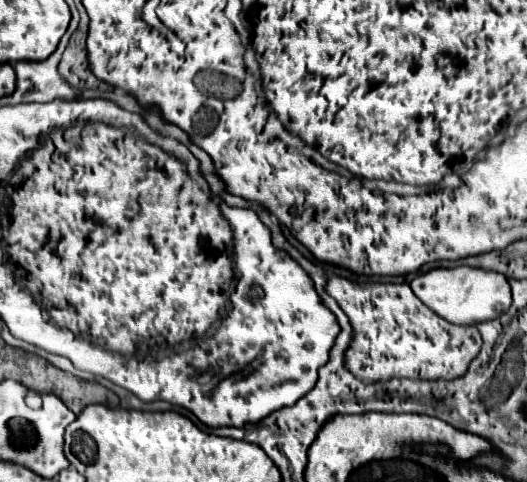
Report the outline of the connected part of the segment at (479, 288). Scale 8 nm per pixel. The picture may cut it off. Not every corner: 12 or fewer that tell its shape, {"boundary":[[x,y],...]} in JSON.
{"boundary":[[434,268],[410,282],[428,308],[474,326],[510,308],[506,276]]}

